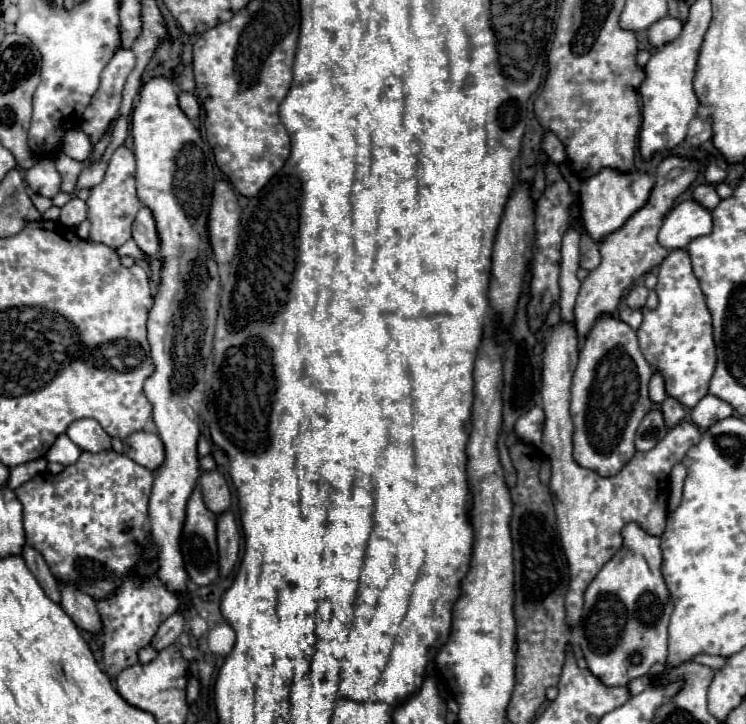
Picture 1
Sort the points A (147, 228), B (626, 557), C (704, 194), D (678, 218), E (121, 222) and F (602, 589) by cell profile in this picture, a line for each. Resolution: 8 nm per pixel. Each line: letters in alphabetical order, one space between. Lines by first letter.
A
B F
C
D
E

